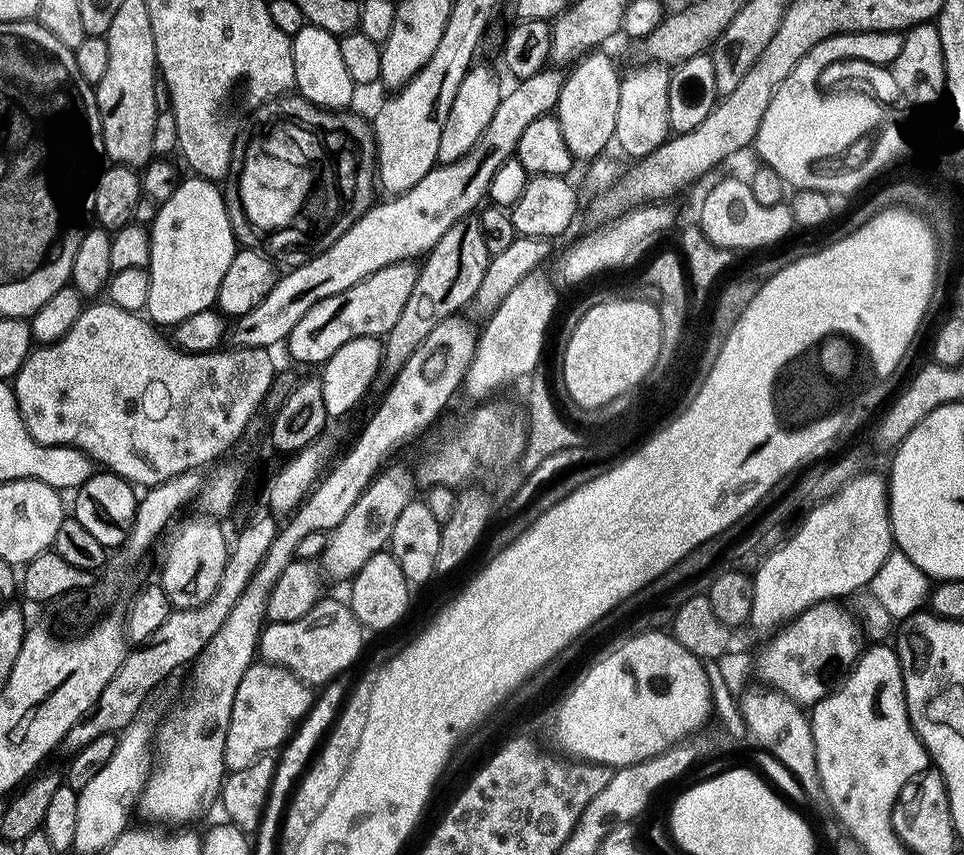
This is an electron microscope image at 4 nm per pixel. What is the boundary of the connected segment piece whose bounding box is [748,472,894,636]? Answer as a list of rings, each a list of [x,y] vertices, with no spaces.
[[[859,473],[842,491],[837,492],[827,502],[819,504],[800,522],[792,536],[772,551],[754,570],[754,602],[751,603],[749,627],[753,627],[760,634],[766,634],[765,636],[771,635],[813,605],[840,600],[844,598],[842,596],[867,587],[893,550],[887,479],[881,473]]]

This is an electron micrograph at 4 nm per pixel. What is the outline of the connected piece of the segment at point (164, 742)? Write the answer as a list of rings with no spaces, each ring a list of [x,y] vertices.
[[[459,315],[448,316],[444,321],[439,322],[434,330],[422,339],[420,345],[414,350],[405,364],[391,377],[388,393],[384,396],[384,401],[376,408],[376,413],[364,424],[364,429],[360,432],[360,437],[352,444],[352,449],[341,458],[340,461],[333,463],[331,467],[323,473],[322,479],[308,492],[304,500],[293,514],[283,521],[282,527],[277,531],[274,542],[270,542],[270,549],[267,550],[266,558],[259,564],[258,570],[251,576],[247,583],[246,590],[242,592],[242,597],[238,598],[234,604],[234,609],[226,616],[218,633],[203,648],[202,654],[194,661],[192,670],[192,680],[194,688],[192,694],[187,698],[184,705],[176,709],[166,720],[166,724],[157,727],[154,742],[160,757],[162,756],[162,768],[157,767],[149,773],[148,780],[144,784],[144,790],[137,800],[137,813],[139,812],[146,818],[152,820],[164,820],[166,822],[188,822],[194,819],[202,810],[202,804],[206,796],[212,793],[223,783],[226,775],[224,748],[226,744],[226,732],[230,722],[232,704],[234,696],[242,677],[246,670],[255,663],[259,651],[259,638],[267,621],[268,598],[282,570],[290,566],[293,560],[297,559],[296,551],[298,542],[306,534],[315,532],[330,533],[336,528],[350,508],[358,502],[359,496],[368,488],[368,484],[378,475],[378,471],[385,465],[388,455],[395,448],[401,446],[408,438],[414,437],[418,432],[430,427],[436,419],[444,412],[444,407],[452,400],[452,395],[461,389],[464,383],[464,375],[467,368],[474,358],[477,341],[477,329],[472,329],[470,325],[463,324]]]

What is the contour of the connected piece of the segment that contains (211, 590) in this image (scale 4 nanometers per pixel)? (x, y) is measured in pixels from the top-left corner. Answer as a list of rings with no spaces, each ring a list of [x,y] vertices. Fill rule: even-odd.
[[[188,520],[168,540],[164,548],[164,565],[160,568],[159,591],[164,592],[173,609],[200,608],[218,590],[230,551],[229,541],[217,521]]]

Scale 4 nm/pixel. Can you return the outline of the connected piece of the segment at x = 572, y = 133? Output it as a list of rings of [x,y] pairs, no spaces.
[[[592,50],[585,53],[572,67],[572,72],[565,75],[564,84],[560,90],[559,98],[554,109],[554,115],[562,129],[562,138],[568,146],[573,159],[583,162],[591,161],[599,157],[601,152],[608,144],[613,141],[616,135],[618,101],[621,94],[620,81],[621,73],[618,70],[613,60],[604,53],[604,50]]]

